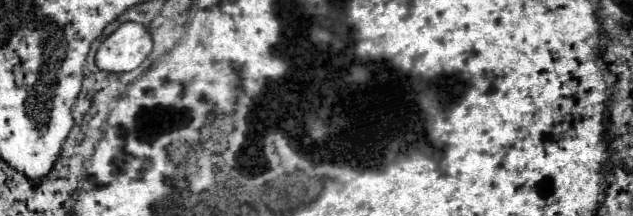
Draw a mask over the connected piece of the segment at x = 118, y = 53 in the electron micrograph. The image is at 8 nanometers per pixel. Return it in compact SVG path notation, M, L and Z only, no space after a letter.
M124 23L100 43L96 51L96 67L106 73L128 73L134 71L150 51L150 31L138 23Z

